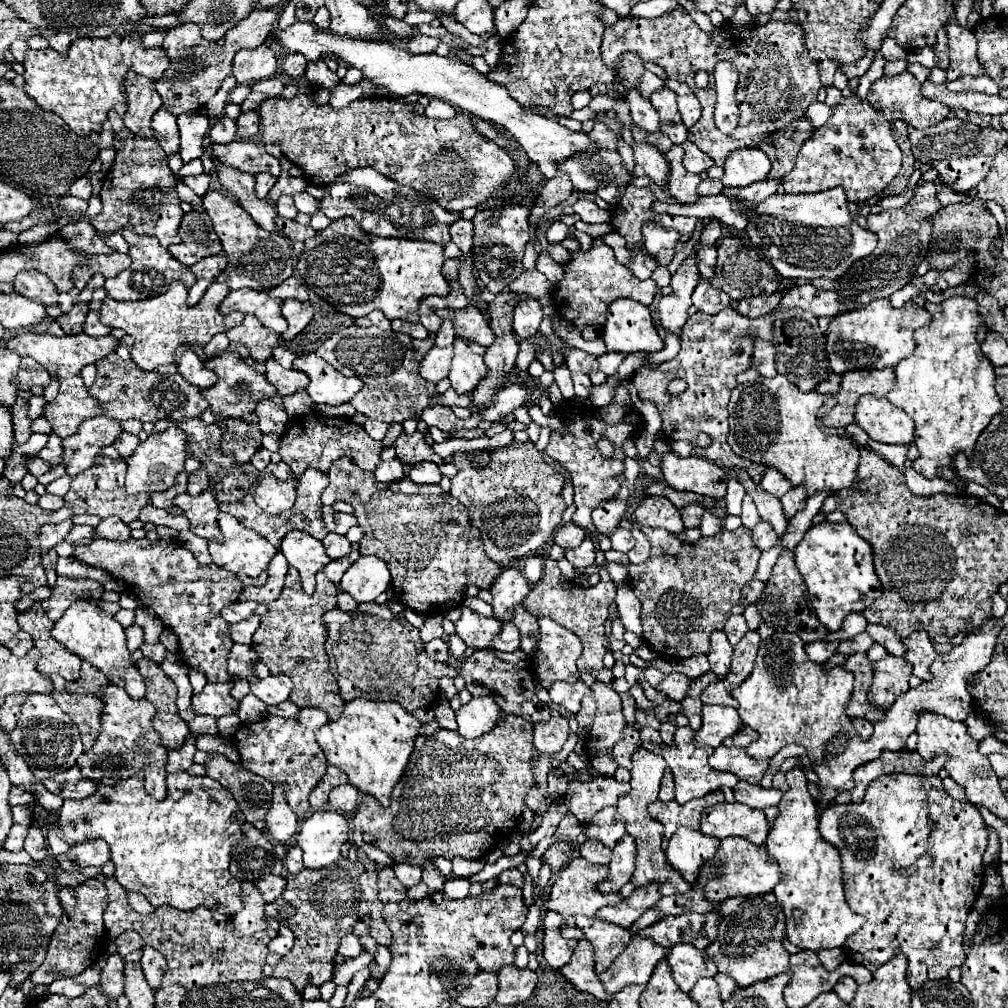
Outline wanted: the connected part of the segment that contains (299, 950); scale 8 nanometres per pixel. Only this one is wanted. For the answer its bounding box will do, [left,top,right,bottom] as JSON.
[265,858,365,992]

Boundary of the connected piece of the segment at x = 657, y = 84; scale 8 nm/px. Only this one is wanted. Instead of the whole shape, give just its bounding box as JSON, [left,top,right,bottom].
[639,70,665,98]

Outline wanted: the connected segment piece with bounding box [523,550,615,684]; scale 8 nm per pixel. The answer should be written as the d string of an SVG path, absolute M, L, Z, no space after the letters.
M603 550L596 552L595 564L599 568L598 574L601 576L601 582L597 586L591 588L583 588L577 582L571 582L567 578L563 578L561 570L557 568L557 562L547 558L543 564L543 576L537 584L533 584L529 596L523 600L523 608L533 614L533 616L549 616L555 622L559 622L561 626L565 626L567 630L571 630L573 634L579 636L579 640L583 642L583 654L577 660L577 668L581 674L589 672L591 676L595 676L601 682L611 684L613 682L613 674L611 670L605 668L603 664L603 654L605 650L605 620L609 616L609 606L615 600L615 584L607 572L607 560L603 556Z

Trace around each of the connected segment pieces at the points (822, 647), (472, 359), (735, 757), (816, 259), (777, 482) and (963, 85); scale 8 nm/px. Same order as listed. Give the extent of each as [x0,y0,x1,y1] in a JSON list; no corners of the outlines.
[[805,642,839,664],[449,338,487,394],[709,746,769,784],[745,188,877,280],[761,468,793,498],[945,76,999,94]]

